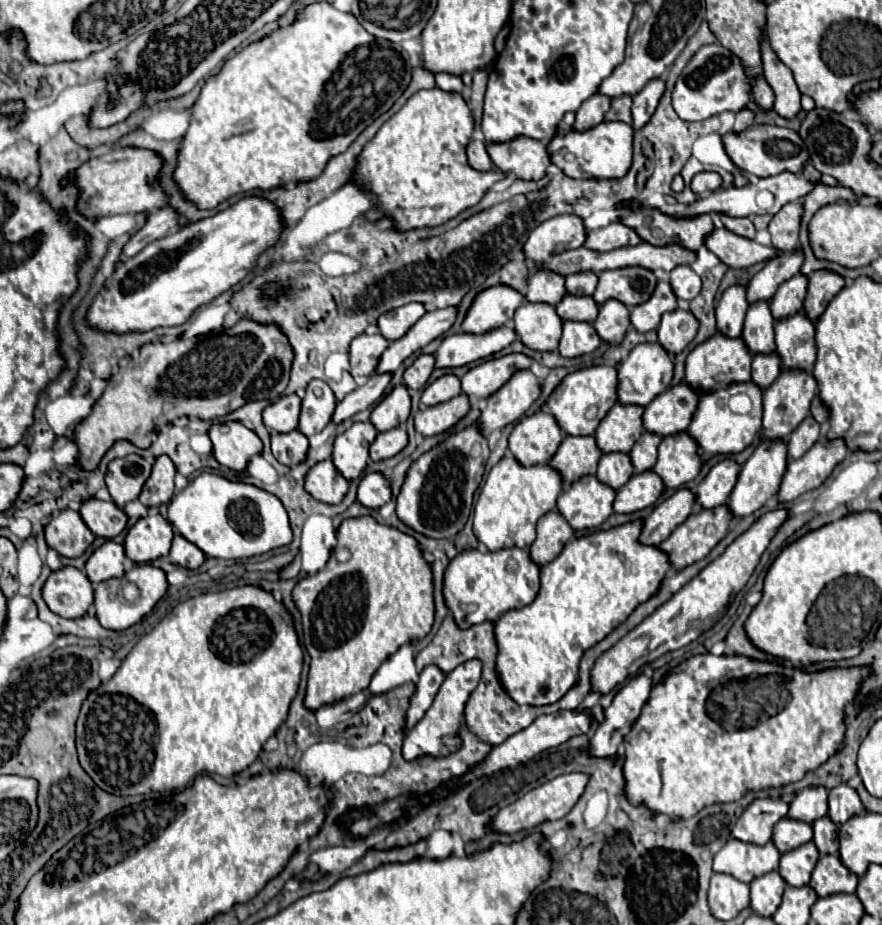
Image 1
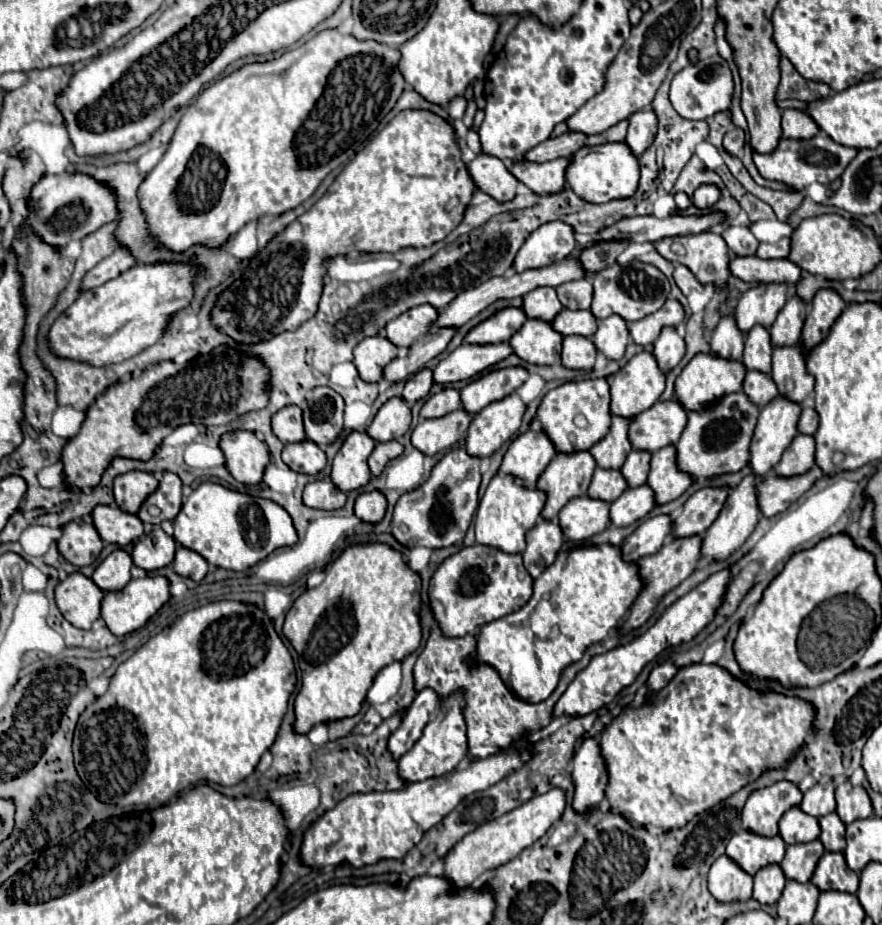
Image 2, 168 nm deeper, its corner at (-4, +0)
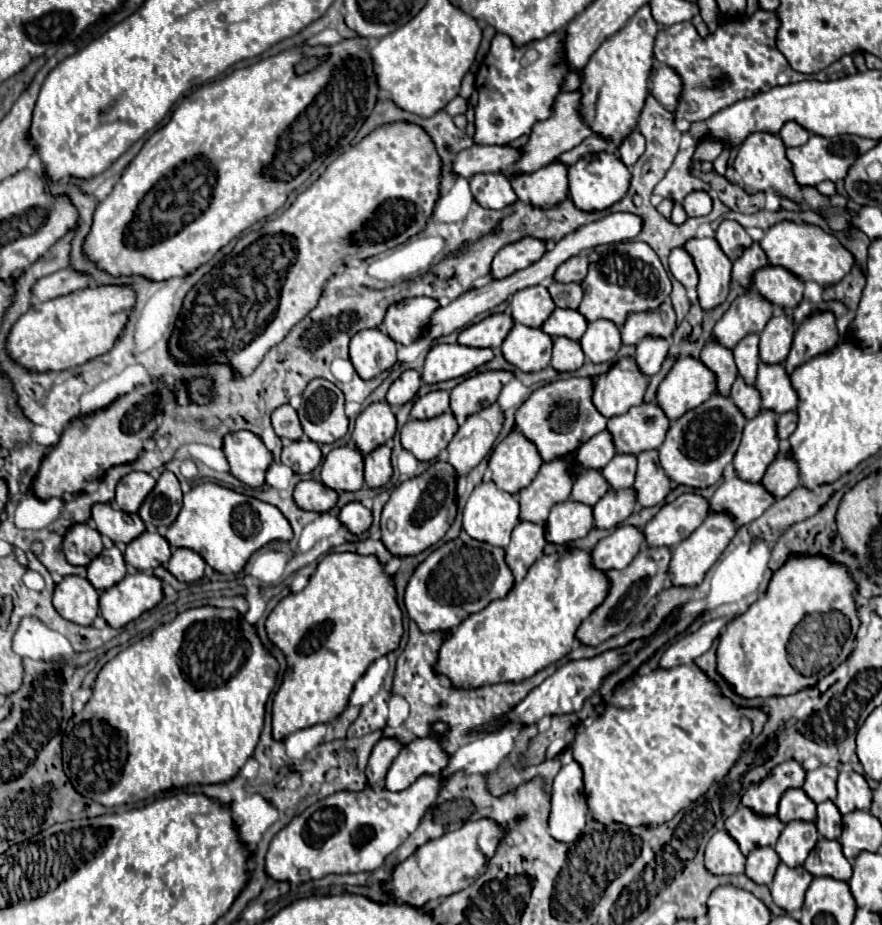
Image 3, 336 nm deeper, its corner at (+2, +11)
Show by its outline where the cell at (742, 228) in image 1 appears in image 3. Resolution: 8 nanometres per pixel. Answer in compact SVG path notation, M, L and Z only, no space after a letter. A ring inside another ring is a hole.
M722 220L722 224L716 230L716 240L724 254L734 262L748 244L752 244L752 238L746 234L746 230L734 222L734 220Z

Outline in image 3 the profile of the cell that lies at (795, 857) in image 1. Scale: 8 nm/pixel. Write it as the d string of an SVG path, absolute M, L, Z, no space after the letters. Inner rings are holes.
M788 822L782 830L774 850L780 856L780 860L790 866L798 868L808 858L810 850L814 848L818 840L818 830L814 822Z

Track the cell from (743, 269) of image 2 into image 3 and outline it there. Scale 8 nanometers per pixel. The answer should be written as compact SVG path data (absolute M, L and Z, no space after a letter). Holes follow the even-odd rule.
M766 264L764 268L754 270L752 284L762 296L780 308L794 308L802 300L804 292L804 284L798 276L774 264Z

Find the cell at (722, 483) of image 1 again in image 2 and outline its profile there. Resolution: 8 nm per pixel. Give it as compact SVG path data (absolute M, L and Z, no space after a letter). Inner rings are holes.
M704 487L696 491L686 503L682 513L672 523L672 537L686 539L690 535L702 535L716 521L722 505L728 497L726 489Z

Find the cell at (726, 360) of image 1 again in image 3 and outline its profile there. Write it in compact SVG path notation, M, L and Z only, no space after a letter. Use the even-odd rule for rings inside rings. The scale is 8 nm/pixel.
M692 356L678 358L658 388L656 402L670 420L680 418L688 408L700 406L716 392L716 374Z

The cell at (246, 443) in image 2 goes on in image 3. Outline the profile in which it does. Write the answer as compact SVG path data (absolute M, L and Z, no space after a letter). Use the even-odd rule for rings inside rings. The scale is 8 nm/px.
M238 430L226 434L222 450L228 458L230 472L238 480L252 488L264 484L264 472L272 462L272 454L254 432Z

